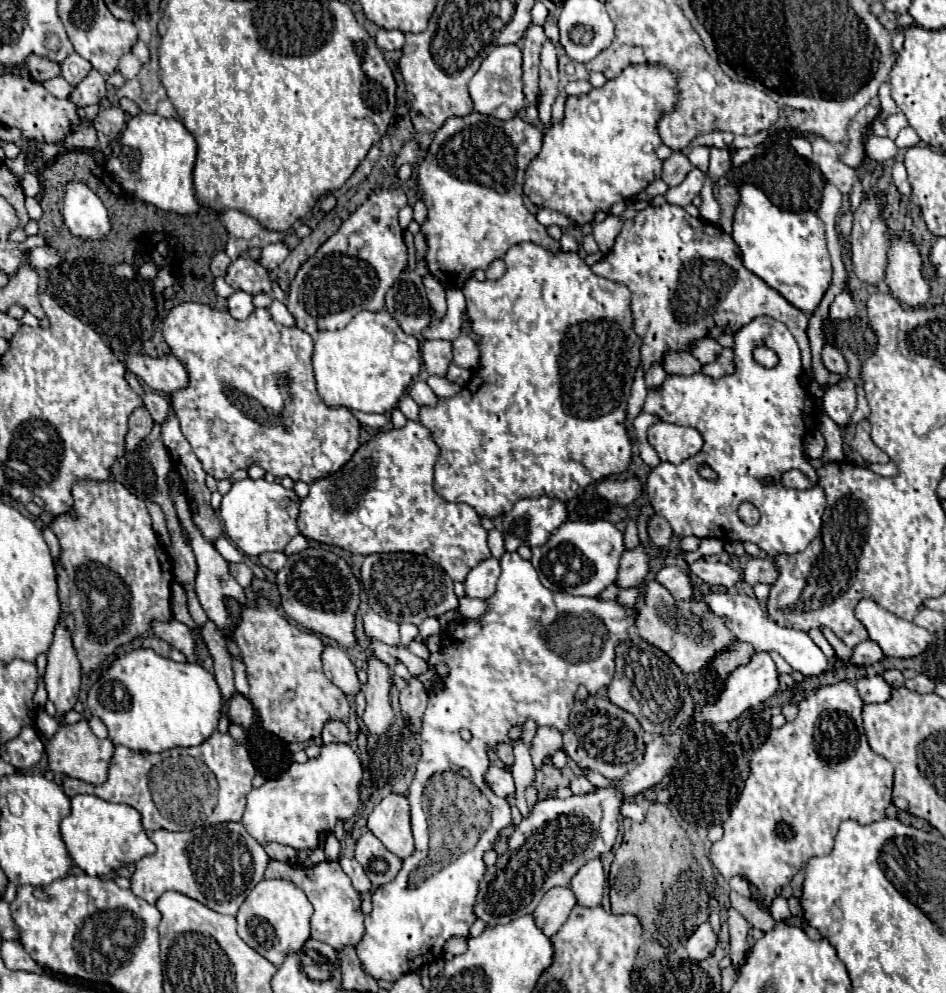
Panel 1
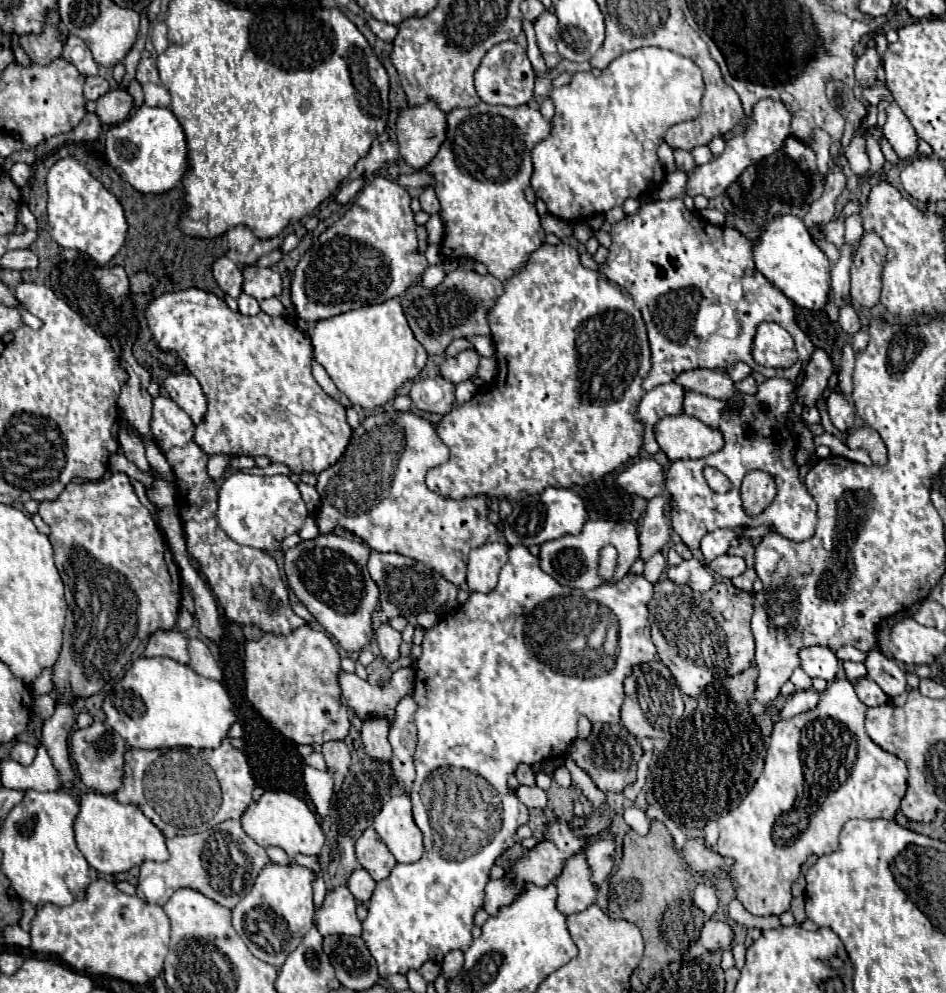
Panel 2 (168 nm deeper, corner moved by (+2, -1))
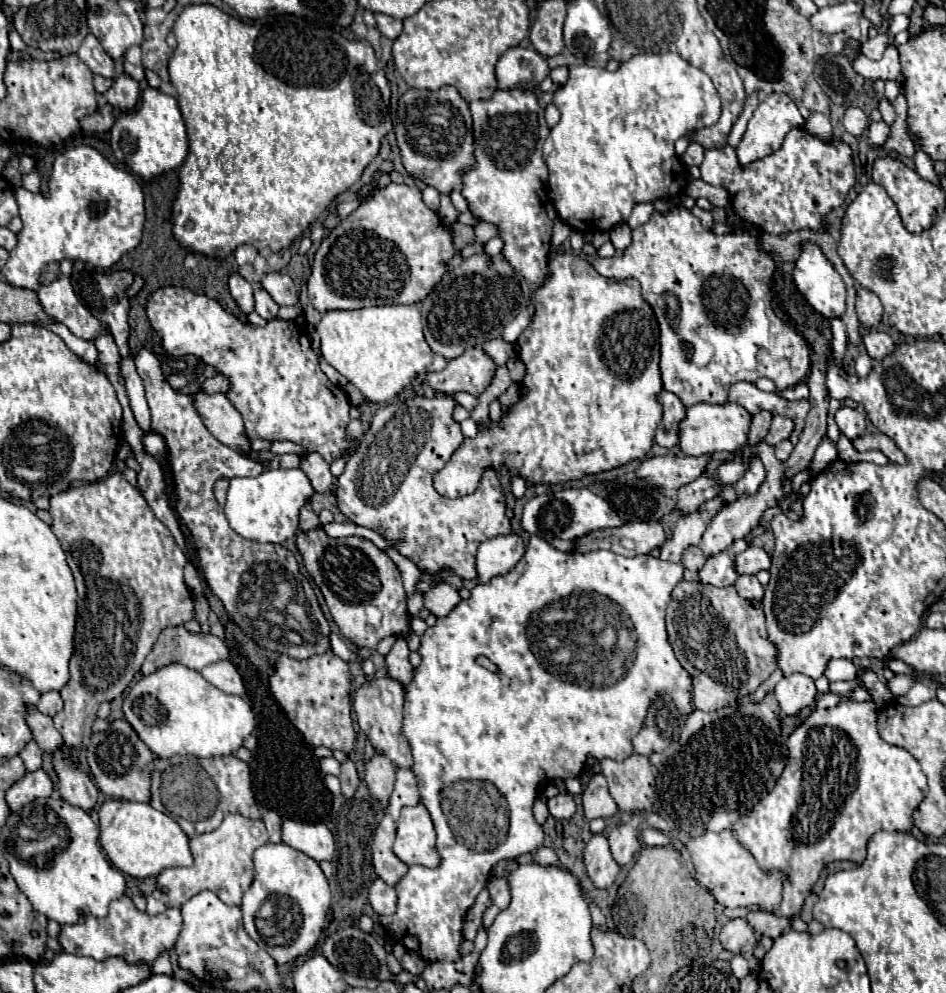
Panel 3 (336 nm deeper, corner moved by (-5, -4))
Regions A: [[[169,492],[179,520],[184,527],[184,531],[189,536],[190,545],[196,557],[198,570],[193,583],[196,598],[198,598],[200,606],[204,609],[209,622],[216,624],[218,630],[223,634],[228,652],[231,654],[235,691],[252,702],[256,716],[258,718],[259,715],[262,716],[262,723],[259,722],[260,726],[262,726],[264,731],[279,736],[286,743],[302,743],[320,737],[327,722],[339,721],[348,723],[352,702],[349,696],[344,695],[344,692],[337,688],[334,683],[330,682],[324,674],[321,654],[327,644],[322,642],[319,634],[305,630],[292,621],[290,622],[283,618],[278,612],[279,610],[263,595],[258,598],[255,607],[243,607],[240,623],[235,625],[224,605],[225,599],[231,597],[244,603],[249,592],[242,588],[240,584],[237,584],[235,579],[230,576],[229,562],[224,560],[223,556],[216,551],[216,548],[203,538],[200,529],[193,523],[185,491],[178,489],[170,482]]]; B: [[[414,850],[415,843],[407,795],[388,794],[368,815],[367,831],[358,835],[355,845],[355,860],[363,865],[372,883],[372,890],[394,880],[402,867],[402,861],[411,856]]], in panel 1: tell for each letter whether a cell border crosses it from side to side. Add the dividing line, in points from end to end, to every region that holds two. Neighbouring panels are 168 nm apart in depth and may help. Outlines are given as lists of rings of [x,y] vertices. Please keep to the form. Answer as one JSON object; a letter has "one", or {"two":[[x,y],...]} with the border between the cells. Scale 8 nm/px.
{"A":{"two":[[235,625],[232,636],[241,652],[242,661],[246,669],[248,682],[247,696]]},"B":{"two":[[367,831],[371,831],[402,860]]}}

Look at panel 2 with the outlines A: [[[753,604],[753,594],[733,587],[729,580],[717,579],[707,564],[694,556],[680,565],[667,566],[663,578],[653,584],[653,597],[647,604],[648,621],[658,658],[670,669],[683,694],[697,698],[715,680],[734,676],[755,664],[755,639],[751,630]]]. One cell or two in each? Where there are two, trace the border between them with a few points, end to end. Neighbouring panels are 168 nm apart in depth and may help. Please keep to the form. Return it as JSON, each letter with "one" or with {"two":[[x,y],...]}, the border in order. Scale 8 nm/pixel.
{"A":{"two":[[663,578],[668,578],[677,584],[687,585],[698,591],[707,590],[717,579]]}}

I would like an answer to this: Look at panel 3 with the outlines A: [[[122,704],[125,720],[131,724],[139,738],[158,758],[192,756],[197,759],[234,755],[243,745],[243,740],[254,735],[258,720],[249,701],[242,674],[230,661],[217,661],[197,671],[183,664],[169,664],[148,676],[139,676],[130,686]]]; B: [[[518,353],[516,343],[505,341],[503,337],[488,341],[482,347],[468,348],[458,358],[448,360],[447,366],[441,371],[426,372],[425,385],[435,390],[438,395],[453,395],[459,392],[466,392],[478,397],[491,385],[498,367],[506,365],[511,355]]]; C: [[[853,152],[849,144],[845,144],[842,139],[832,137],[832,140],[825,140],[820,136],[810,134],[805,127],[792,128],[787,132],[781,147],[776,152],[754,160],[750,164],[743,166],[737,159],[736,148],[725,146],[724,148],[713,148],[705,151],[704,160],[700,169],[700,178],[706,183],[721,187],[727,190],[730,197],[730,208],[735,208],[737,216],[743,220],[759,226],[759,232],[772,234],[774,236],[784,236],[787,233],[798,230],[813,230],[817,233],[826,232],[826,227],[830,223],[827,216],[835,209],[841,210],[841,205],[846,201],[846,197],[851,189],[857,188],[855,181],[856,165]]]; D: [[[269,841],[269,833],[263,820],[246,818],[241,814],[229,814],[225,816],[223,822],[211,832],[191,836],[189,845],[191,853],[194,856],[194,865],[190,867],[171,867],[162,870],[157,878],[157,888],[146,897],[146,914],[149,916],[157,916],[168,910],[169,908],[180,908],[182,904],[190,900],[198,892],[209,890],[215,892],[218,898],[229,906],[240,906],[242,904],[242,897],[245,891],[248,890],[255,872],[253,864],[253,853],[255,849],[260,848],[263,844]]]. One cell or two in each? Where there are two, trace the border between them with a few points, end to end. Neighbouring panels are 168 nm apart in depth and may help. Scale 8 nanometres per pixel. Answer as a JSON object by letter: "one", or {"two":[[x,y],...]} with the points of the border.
{"A":{"two":[[200,671],[210,683],[226,693],[248,698]]},"B":{"two":[[482,347],[489,357],[498,366]]},"C":"one","D":"one"}

